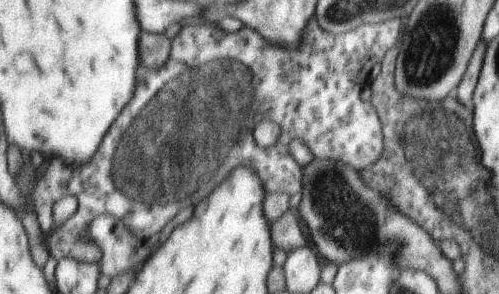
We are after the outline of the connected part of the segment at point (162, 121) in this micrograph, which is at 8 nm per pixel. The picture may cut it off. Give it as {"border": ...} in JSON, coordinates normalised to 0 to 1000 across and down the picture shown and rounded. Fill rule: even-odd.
{"border":[[[625,54],[593,167],[585,173],[537,146],[501,92],[485,92],[469,112],[477,133],[465,133],[465,112],[445,105],[429,71],[369,85],[361,119],[345,136],[345,187],[333,224],[319,238],[281,228],[273,337],[248,364],[248,391],[240,391],[232,432],[216,446],[216,473],[208,473],[208,500],[200,500],[200,527],[192,527],[176,568],[152,575],[136,568],[128,541],[108,541],[96,554],[92,595],[82,595],[72,622],[64,684],[84,789],[96,799],[102,867],[114,891],[146,878],[198,895],[206,881],[200,840],[188,820],[172,820],[158,803],[200,731],[244,745],[273,806],[289,813],[301,847],[313,847],[301,813],[317,806],[317,793],[329,786],[329,772],[337,772],[361,718],[377,718],[377,704],[405,690],[473,561],[509,575],[535,656],[593,663],[607,639],[607,575],[581,514],[585,473],[605,480],[625,514],[627,537],[681,548],[717,585],[729,568],[743,568],[768,517],[766,415],[741,350],[721,344],[721,303],[733,269],[741,269],[745,228],[762,218],[770,180],[796,153],[798,112],[802,71],[782,65],[758,82],[727,82],[689,105],[689,116],[667,119],[647,105]],[[529,405],[553,418],[563,442],[555,483],[541,500],[521,500],[521,486],[513,486],[513,432],[521,432]],[[132,663],[154,670],[158,694],[154,714],[112,772],[108,697]]]}

